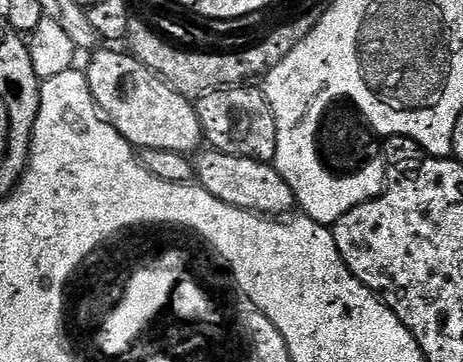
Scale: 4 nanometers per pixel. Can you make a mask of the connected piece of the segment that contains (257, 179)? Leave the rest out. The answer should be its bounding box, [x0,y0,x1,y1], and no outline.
[195,150,295,218]

